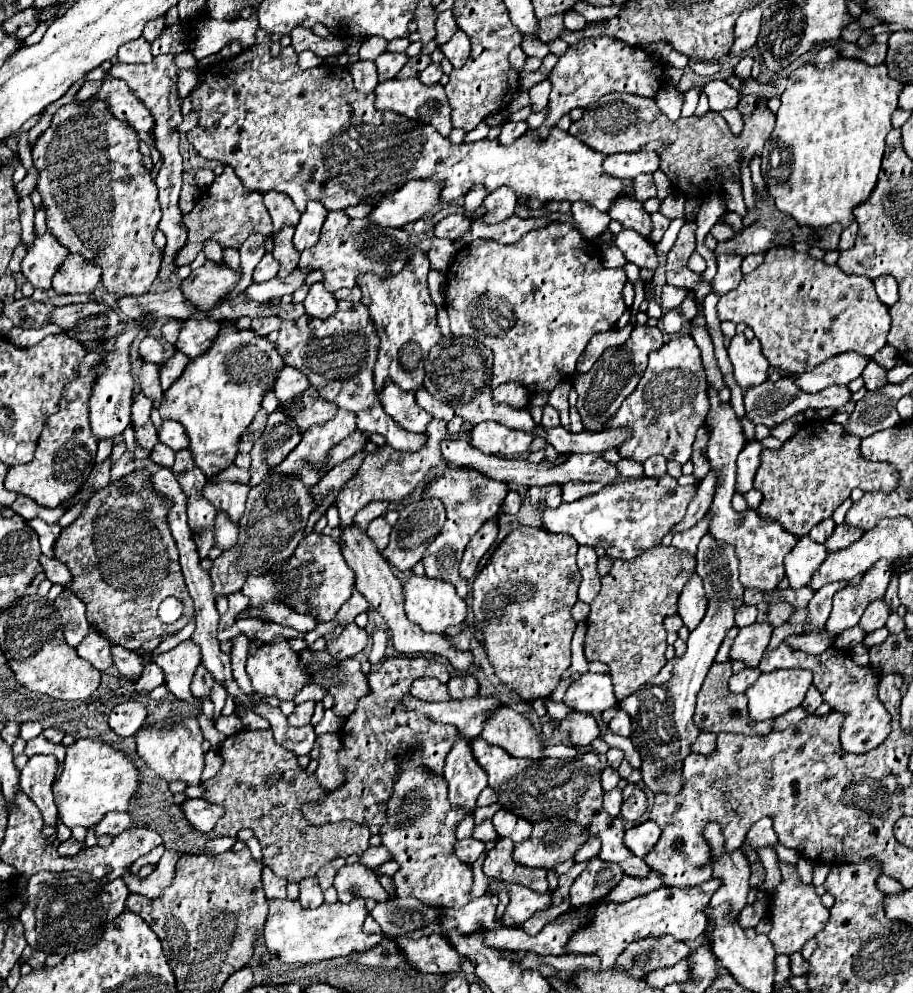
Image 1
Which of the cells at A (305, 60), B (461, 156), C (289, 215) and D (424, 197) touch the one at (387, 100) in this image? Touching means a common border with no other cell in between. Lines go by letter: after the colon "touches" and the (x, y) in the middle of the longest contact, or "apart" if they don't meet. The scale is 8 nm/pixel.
A: apart
B: touches (406, 116)
C: apart
D: apart

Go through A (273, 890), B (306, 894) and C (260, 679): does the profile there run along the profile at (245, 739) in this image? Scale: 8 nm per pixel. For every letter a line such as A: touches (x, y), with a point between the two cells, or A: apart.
A: touches (276, 874)
B: touches (307, 877)
C: apart

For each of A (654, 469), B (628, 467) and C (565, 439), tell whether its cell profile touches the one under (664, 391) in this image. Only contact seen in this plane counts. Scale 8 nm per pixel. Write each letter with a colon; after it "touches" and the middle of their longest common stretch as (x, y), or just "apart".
A: touches (655, 455)
B: touches (633, 459)
C: touches (619, 427)

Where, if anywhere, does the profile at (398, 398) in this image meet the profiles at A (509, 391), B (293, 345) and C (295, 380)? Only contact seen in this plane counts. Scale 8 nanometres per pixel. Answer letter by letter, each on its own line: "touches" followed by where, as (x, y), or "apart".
A: apart
B: touches (393, 419)
C: apart

